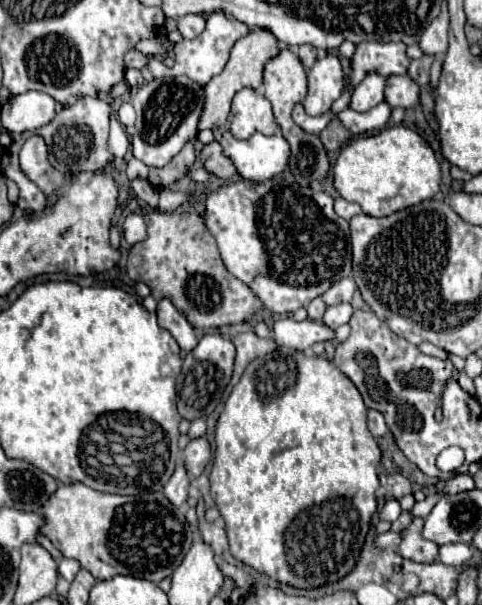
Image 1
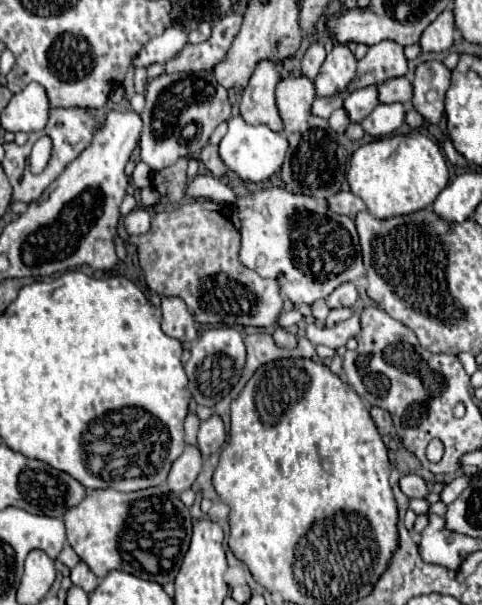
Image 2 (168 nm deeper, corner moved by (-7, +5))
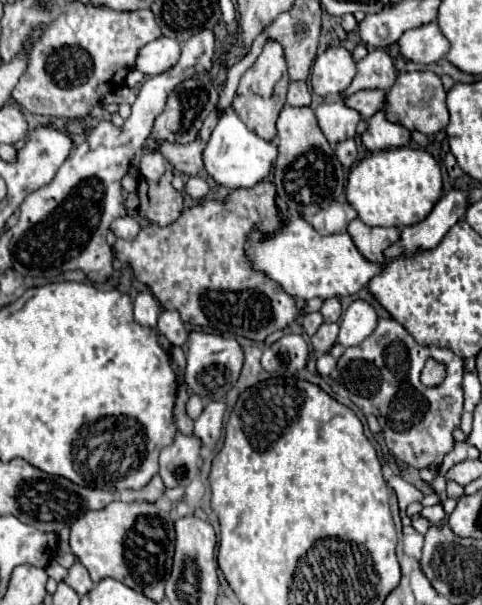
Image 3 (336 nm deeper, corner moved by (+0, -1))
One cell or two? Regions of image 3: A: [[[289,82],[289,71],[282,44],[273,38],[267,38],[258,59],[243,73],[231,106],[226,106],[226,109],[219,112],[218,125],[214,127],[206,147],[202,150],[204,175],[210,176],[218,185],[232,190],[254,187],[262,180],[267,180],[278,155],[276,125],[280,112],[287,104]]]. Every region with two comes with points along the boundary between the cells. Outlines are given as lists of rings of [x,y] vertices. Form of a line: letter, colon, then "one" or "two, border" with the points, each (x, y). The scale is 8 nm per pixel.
A: two, border (231, 105), (235, 114), (251, 130), (266, 140), (275, 141)

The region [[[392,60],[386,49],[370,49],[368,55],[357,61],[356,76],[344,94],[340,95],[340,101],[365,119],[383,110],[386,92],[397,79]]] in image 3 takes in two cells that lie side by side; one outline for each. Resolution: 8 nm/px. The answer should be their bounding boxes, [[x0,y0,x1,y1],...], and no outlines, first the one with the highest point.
[[344,49,397,96],[339,89,386,119]]

